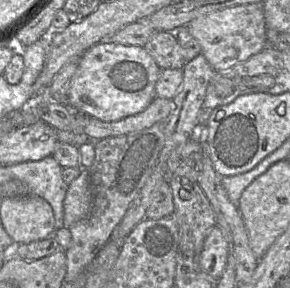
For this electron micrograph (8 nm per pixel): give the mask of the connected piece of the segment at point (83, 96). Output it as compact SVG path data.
M101 42L80 58L68 94L68 104L83 114L115 122L144 111L156 98L155 84L161 73L144 47Z

